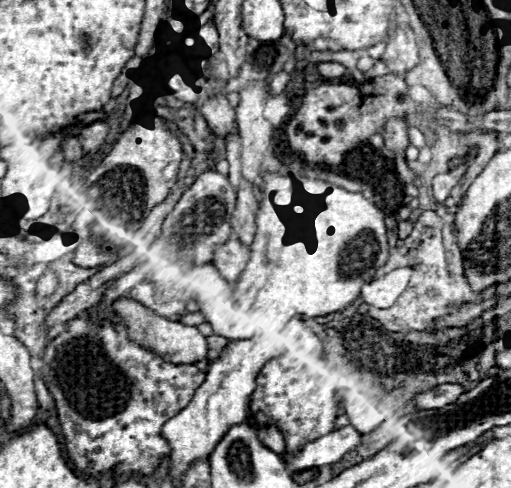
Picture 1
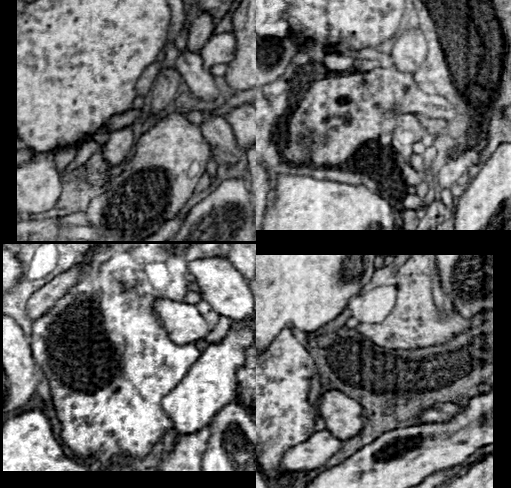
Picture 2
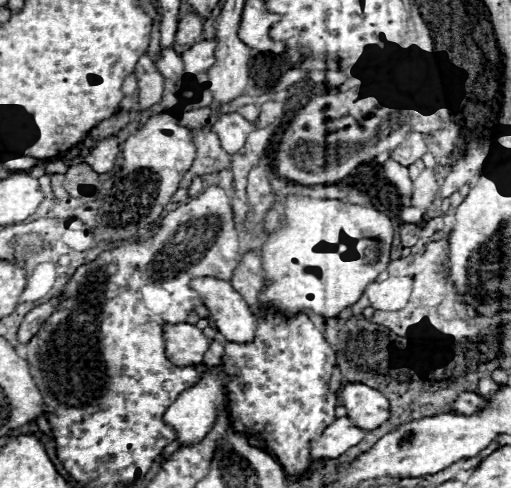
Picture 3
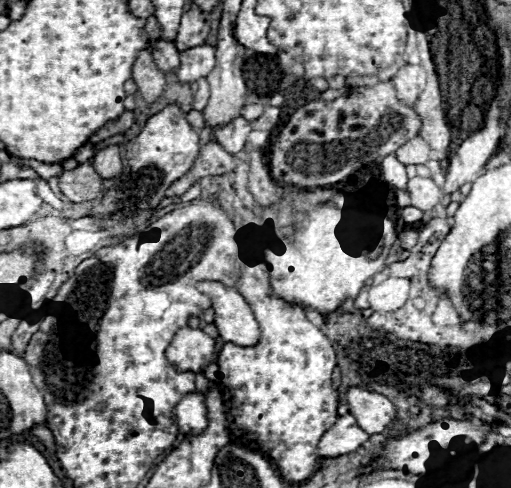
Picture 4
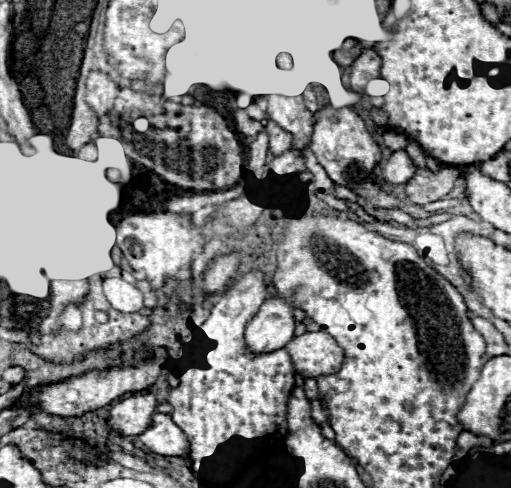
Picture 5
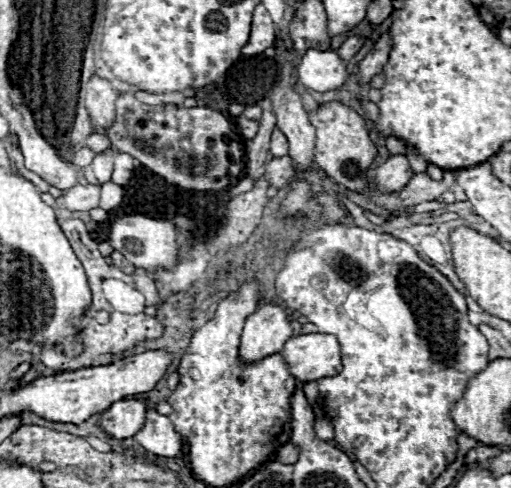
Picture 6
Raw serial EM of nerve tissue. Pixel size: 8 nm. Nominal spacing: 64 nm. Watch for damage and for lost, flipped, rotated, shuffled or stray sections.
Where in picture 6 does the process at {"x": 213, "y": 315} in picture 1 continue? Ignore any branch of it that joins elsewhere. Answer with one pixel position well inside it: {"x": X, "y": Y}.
{"x": 264, "y": 332}

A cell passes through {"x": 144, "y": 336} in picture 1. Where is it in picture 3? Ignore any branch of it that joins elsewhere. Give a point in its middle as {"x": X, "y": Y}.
{"x": 186, "y": 346}

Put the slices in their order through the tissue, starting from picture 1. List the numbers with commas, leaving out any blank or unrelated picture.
1, 2, 3, 4, 5, 6

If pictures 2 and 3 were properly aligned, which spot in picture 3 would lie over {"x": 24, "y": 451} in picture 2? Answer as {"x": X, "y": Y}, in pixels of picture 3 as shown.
{"x": 22, "y": 469}

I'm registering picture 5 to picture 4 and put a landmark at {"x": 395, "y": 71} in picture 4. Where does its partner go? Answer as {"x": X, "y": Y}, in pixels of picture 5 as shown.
{"x": 115, "y": 71}

